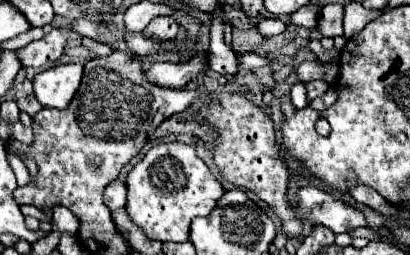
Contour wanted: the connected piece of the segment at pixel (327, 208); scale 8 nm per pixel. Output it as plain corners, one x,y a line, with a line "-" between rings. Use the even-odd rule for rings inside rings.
302,187
296,195
296,211
302,221
308,221
312,225
324,225
334,233
346,233
348,229
366,225
366,219
360,211
316,187

